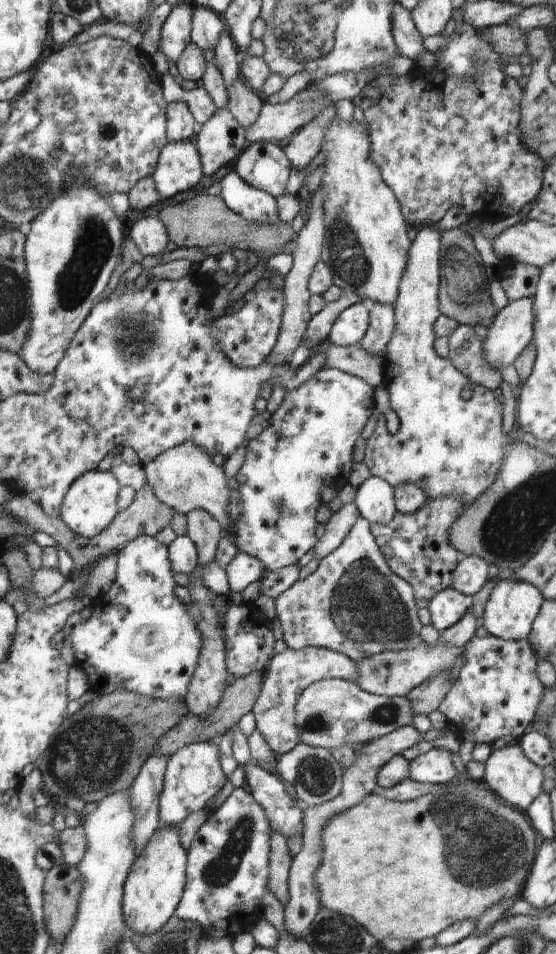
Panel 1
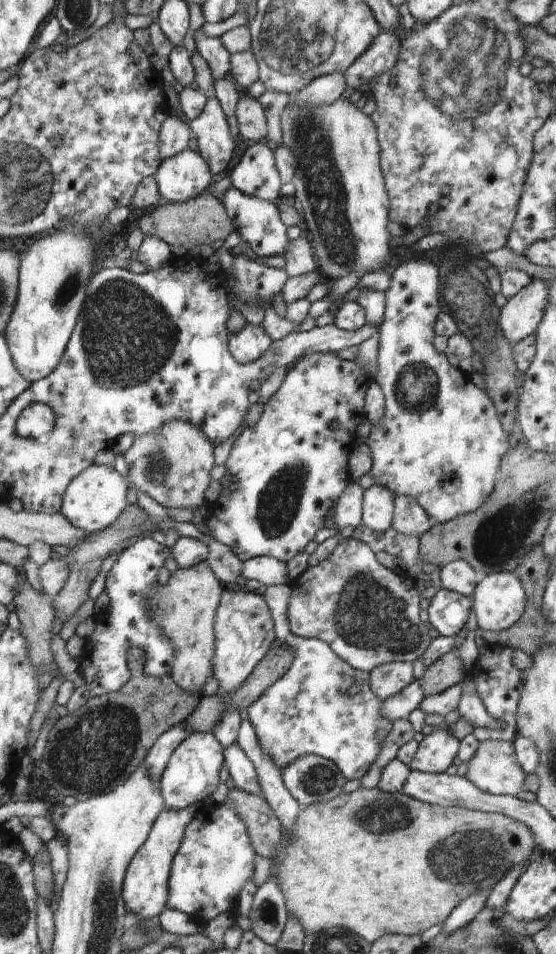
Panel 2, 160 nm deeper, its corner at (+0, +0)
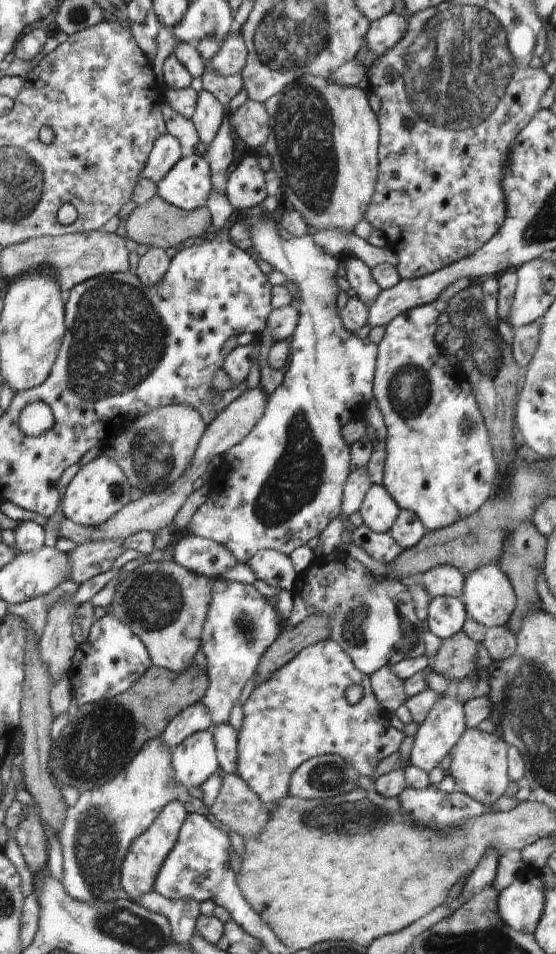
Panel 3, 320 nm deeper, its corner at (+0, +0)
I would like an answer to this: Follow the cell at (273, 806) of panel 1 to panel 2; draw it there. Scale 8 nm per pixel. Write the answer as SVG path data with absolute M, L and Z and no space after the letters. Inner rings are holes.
M238 743L225 747L225 761L228 766L229 780L231 785L244 789L247 793L262 794L258 784L257 772L253 762L246 756L246 753Z

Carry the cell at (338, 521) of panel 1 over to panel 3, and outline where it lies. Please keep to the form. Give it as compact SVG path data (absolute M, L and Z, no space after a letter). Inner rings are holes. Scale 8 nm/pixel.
M367 466L351 470L345 483L344 497L341 503L342 516L350 518L354 513L360 511L365 493L370 486L373 484L370 481L370 474L367 472Z

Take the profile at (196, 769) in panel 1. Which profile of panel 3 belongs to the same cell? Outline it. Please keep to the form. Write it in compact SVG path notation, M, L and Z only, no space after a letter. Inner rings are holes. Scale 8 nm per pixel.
M198 731L173 749L175 779L185 787L200 786L218 770L212 734Z

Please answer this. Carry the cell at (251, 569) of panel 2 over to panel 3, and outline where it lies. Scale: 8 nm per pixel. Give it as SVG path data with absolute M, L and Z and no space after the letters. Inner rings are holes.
M262 550L248 562L248 566L258 580L279 590L292 591L297 573L288 555L276 550Z

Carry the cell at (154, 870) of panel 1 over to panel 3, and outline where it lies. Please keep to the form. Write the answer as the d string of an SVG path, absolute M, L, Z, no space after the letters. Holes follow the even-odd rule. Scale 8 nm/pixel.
M169 802L169 804L161 810L160 816L156 818L153 824L129 846L129 852L126 853L124 864L121 866L120 888L122 888L130 898L136 898L153 890L154 879L164 859L174 848L179 830L185 818L188 816L188 813L189 811L185 809L183 802Z

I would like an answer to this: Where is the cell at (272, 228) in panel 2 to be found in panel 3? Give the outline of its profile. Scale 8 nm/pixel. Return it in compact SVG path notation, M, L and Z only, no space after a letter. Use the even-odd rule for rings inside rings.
M257 210L242 215L247 215L248 220L250 220L250 230L248 230L248 232L250 232L250 242L252 242L251 248L254 248L260 255L261 264L268 262L272 268L284 274L291 285L296 286L298 296L295 299L295 304L298 310L300 310L300 316L298 316L298 326L296 326L296 330L289 340L290 358L282 385L278 386L274 392L267 396L264 414L262 414L262 418L256 422L254 428L250 430L250 433L239 444L236 444L236 446L221 456L222 463L213 471L215 491L207 499L207 502L200 506L199 510L194 512L194 516L190 518L191 522L188 522L187 529L191 535L212 540L212 542L228 548L228 550L232 551L234 558L236 558L239 563L248 563L262 550L276 550L289 556L295 549L304 546L310 538L320 536L334 518L342 517L341 503L344 497L345 483L349 478L351 470L350 448L349 444L347 444L341 436L341 429L345 424L362 416L370 399L373 397L373 382L376 380L377 345L372 344L368 338L364 338L363 340L357 338L353 332L346 330L344 324L340 322L341 316L338 316L338 308L336 308L336 298L338 298L340 291L336 288L336 278L334 278L334 274L338 272L338 270L336 270L336 268L338 268L338 262L336 262L334 256L330 256L321 246L314 243L312 233L307 234L305 237L286 240L280 236L281 229L279 222L274 222L274 220L270 218L270 215L266 215L262 211Z

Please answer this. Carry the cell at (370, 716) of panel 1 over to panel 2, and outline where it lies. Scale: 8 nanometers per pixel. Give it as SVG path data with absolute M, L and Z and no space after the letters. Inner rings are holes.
M414 680L406 689L402 689L394 697L386 699L382 703L382 714L392 722L398 719L408 719L413 710L419 708L419 704L425 697L421 684Z

